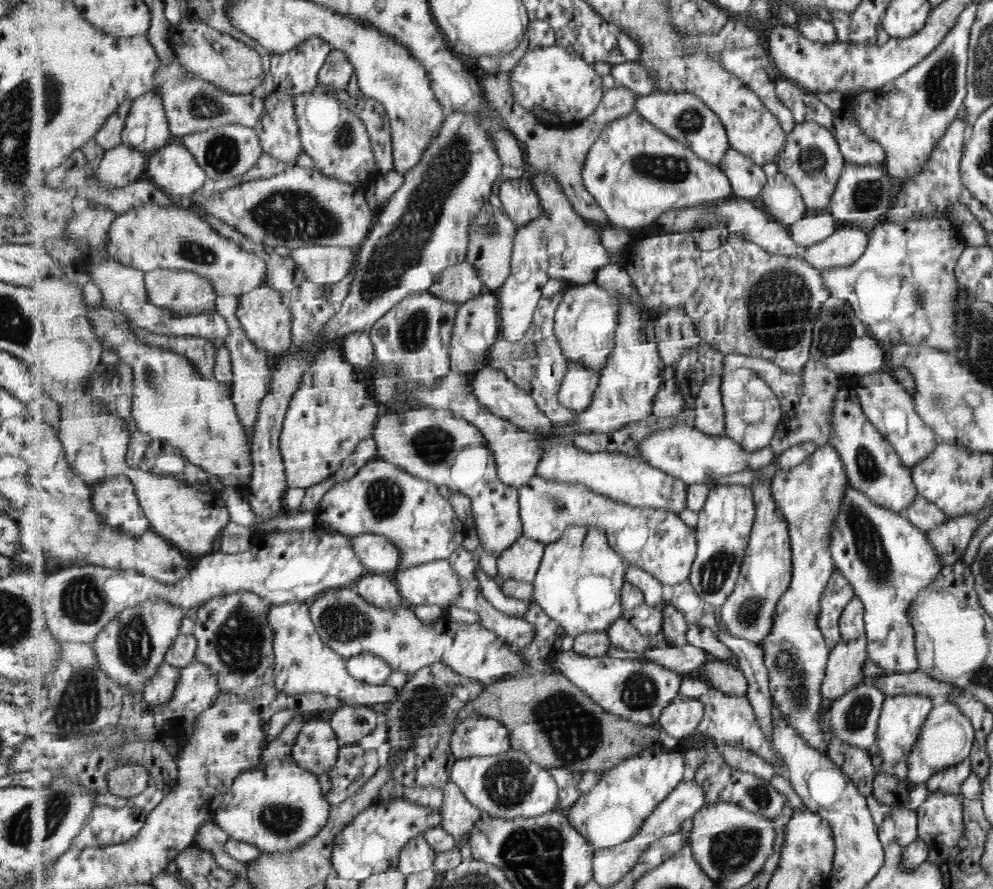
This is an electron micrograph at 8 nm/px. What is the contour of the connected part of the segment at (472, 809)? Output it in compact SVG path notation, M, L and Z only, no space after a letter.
M453 779L441 790L443 807L443 828L455 835L459 849L460 841L465 833L473 828L473 824L484 814L474 804L469 802L465 793Z

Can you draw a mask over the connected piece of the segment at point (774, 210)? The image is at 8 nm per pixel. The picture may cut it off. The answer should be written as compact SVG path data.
M778 172L769 179L760 196L765 210L786 227L805 218L808 208L804 196L785 173Z

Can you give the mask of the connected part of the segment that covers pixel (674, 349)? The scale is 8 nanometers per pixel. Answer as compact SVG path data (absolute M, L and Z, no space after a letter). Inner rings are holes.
M671 308L659 313L654 319L656 323L657 344L664 364L671 368L689 349L706 342L698 331L697 323L687 316L683 308Z

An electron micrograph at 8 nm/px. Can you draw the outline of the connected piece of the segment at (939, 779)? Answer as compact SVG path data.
M965 758L961 760L961 763L930 776L924 782L925 790L929 792L929 795L939 792L941 794L960 796L960 786L963 784L963 780L969 776L969 773L971 773L971 762L968 758Z

